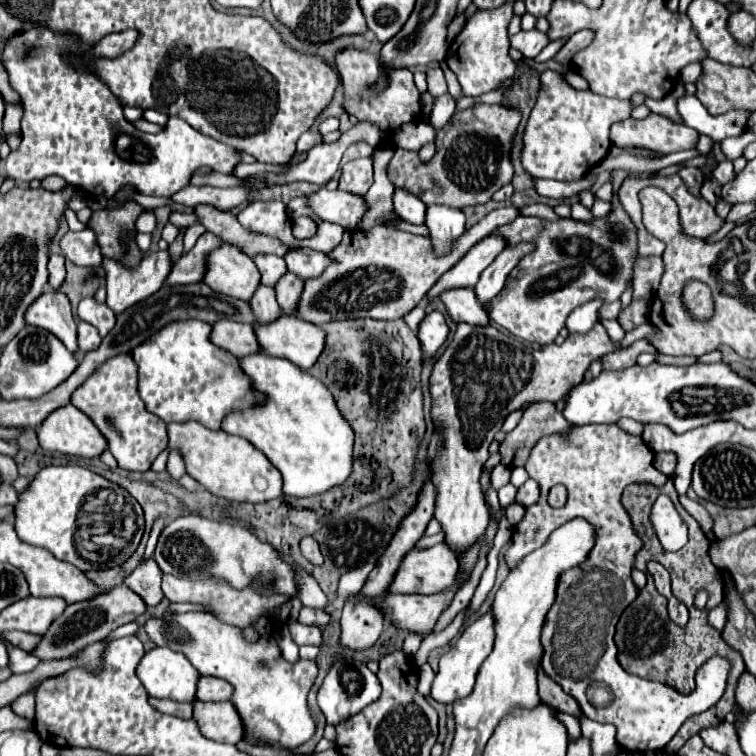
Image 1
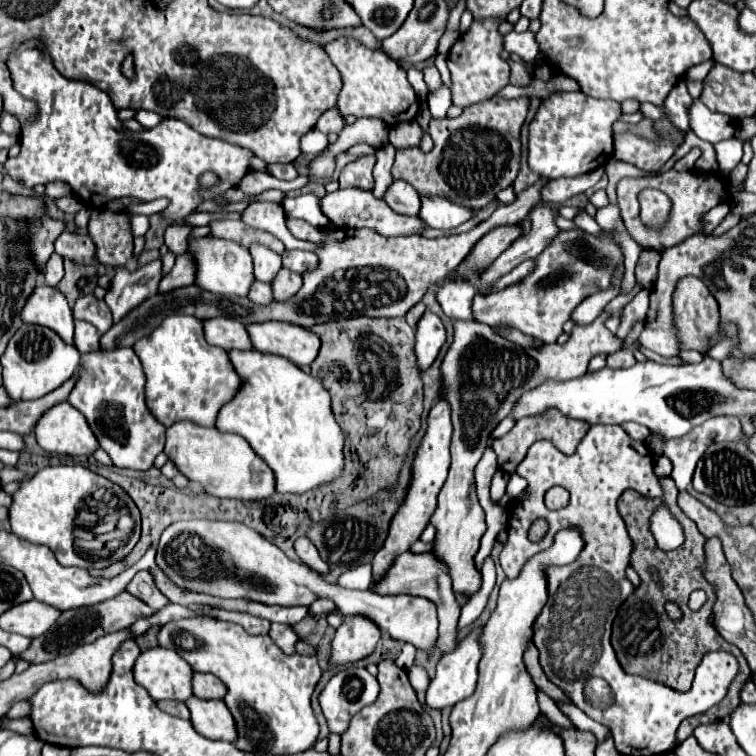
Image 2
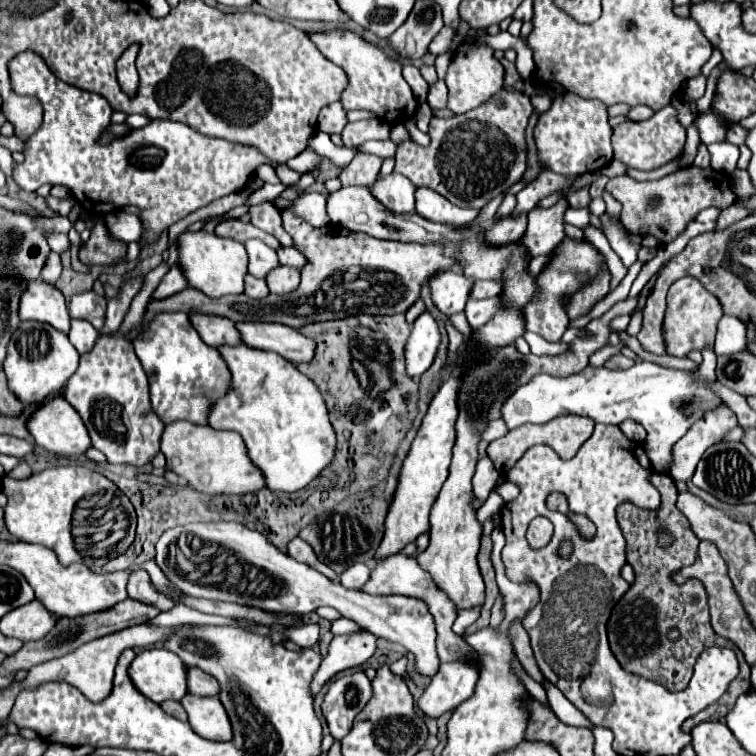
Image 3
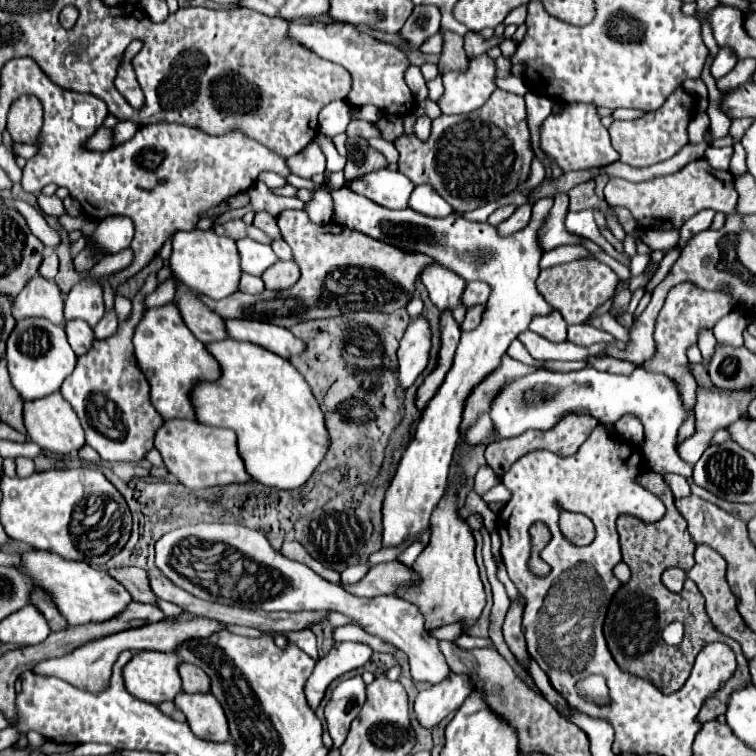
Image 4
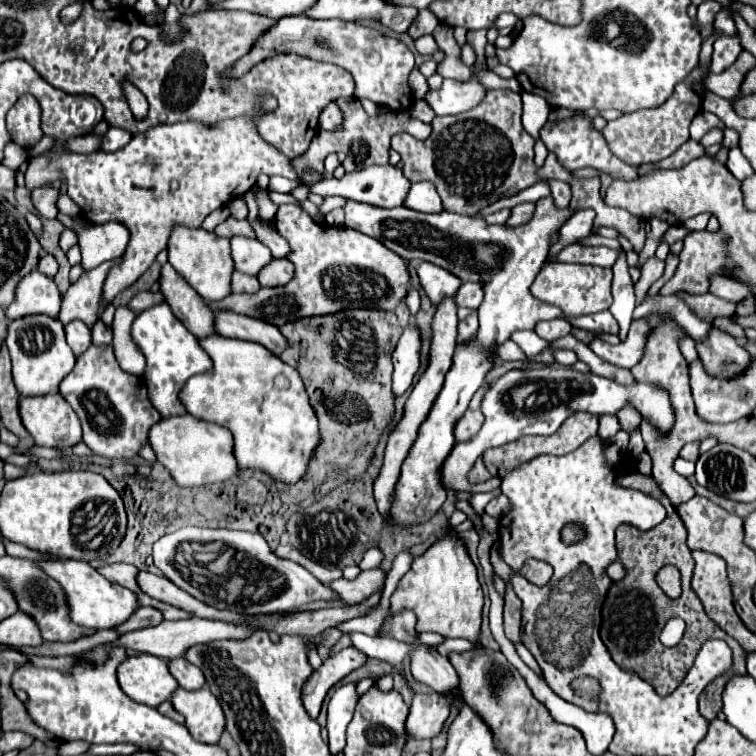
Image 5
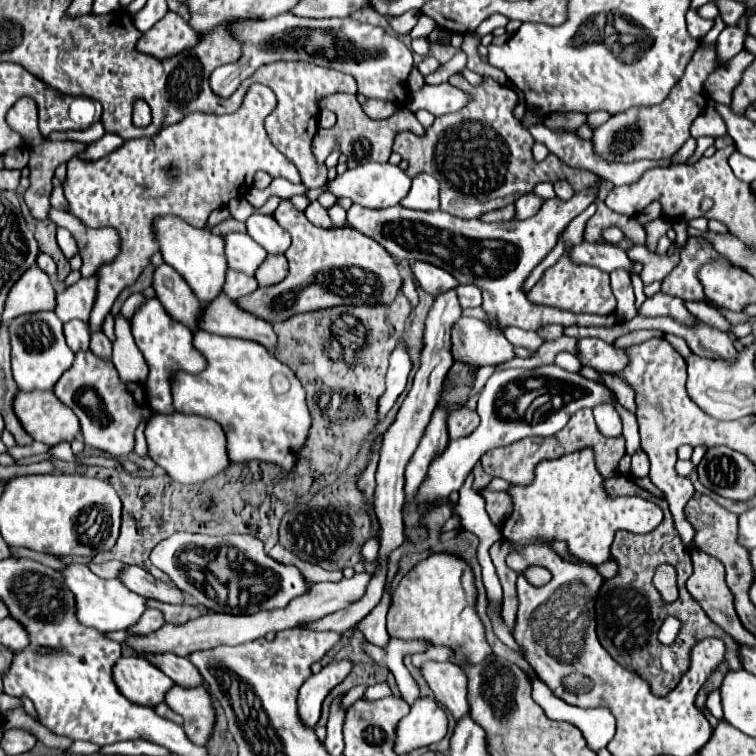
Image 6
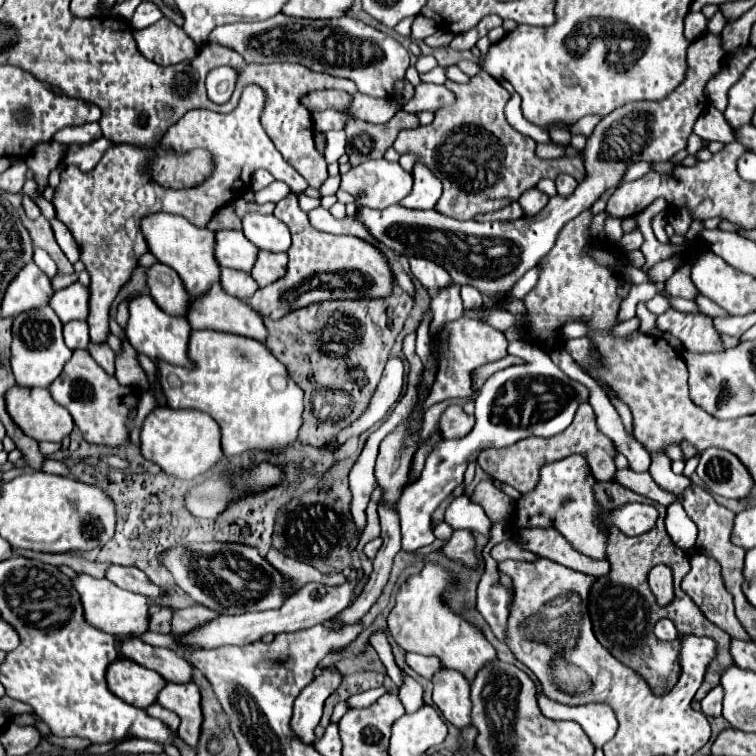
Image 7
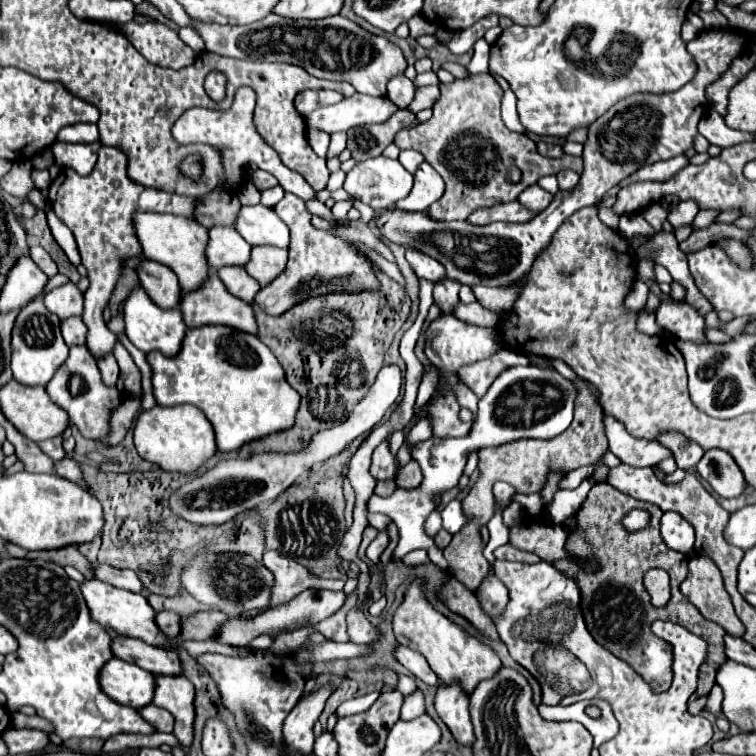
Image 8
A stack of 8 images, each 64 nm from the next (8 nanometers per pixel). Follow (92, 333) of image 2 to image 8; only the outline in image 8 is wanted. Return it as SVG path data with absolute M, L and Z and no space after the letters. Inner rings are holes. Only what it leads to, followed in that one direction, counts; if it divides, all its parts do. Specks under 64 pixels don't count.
M70 316L66 320L60 322L60 328L62 328L62 336L64 336L64 342L68 346L76 346L76 344L84 344L84 336L86 336L86 328L84 328L84 322L80 316Z

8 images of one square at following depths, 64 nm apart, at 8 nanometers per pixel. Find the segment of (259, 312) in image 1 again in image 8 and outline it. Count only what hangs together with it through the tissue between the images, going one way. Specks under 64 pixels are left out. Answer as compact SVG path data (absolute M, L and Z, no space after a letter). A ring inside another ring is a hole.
M224 266L218 270L218 278L224 282L230 294L244 302L252 302L256 292L260 290L260 284L252 276L248 276L242 266Z

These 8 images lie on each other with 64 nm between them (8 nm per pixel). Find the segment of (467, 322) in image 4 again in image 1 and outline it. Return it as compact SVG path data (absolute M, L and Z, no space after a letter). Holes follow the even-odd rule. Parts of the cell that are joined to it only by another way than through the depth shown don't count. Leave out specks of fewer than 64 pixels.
M616 196L612 198L610 216L592 220L590 224L572 218L548 222L536 216L518 216L494 234L502 234L510 246L522 240L534 240L536 250L520 260L500 294L486 304L488 320L522 340L538 344L554 342L576 306L592 298L602 298L604 302L618 300L626 282L632 278L632 266L638 254L636 228Z

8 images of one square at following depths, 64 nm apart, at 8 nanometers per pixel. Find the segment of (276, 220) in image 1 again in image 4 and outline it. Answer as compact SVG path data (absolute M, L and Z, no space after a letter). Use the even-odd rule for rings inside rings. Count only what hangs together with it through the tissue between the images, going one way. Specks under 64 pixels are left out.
M256 212L254 226L258 226L260 230L264 230L270 238L282 238L280 230L278 230L278 224L276 224L276 218L270 216L268 212Z

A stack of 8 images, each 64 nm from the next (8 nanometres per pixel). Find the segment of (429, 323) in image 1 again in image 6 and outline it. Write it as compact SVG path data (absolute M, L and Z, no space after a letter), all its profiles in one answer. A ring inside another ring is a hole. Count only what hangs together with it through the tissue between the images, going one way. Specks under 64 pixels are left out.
M398 344L398 348L390 356L390 366L386 372L386 390L378 398L378 416L386 416L388 410L394 406L396 398L404 392L410 368L412 368L410 354L402 344Z

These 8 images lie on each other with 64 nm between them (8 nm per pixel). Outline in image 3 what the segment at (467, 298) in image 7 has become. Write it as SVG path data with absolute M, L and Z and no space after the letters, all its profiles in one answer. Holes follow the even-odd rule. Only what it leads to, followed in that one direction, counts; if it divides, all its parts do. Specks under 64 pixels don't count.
M484 280L484 282L474 282L470 298L482 300L482 298L492 298L496 294L500 294L500 284L496 284L492 280Z

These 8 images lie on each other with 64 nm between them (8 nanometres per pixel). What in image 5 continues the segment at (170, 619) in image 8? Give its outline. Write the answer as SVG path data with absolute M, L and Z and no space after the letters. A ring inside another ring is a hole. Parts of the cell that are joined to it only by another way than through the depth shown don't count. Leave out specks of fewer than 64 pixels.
M142 606L136 610L136 616L132 616L132 620L120 624L120 628L116 628L118 632L126 634L126 632L132 632L132 630L142 630L142 628L150 628L150 626L158 626L162 622L162 616L156 608L148 608L148 606Z

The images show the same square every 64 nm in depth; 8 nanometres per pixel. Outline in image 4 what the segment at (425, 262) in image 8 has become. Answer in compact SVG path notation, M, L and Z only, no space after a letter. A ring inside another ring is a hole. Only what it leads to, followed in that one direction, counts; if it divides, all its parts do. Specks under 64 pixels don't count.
M428 264L420 272L420 280L426 286L430 300L438 310L444 308L454 310L460 304L460 296L464 292L466 282L460 276L456 276L452 270L442 268L440 264Z

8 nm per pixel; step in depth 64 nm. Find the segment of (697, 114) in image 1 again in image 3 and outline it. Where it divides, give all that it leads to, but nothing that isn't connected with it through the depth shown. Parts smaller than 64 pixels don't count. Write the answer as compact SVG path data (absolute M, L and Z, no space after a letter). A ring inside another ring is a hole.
M710 112L700 114L700 116L696 118L696 126L698 126L700 138L702 138L702 142L704 142L706 146L712 144L712 142L720 142L720 140L724 140L724 136L726 136L726 128L722 128L722 124L718 122L718 118L716 118L714 114L710 114Z

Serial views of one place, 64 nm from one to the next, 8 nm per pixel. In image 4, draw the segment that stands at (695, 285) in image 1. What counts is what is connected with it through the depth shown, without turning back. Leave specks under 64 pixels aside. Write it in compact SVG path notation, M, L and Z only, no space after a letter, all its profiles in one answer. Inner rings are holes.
M678 284L676 288L670 290L666 304L662 306L658 318L656 318L656 330L654 330L654 340L656 340L656 354L648 358L642 368L646 372L662 372L666 374L672 382L678 386L678 396L686 408L686 420L682 422L678 436L676 436L676 446L694 436L696 424L694 424L694 410L692 404L696 402L696 378L690 372L690 364L686 358L686 348L696 344L696 336L700 328L714 328L714 324L724 318L726 314L732 312L732 302L726 294L720 292L706 292L700 288L692 288L692 284Z

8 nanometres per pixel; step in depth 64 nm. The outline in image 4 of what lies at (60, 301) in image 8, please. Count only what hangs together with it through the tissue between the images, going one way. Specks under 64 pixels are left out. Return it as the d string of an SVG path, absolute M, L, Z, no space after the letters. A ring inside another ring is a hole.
M126 248L114 256L102 258L82 280L72 288L66 296L66 312L64 320L84 320L92 328L104 316L104 302L102 302L102 280L112 274L114 270L126 268L132 262L132 250Z

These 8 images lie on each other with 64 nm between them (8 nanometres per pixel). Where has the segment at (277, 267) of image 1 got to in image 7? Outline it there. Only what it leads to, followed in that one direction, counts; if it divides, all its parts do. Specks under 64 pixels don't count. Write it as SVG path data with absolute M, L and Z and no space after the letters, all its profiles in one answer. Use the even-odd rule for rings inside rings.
M218 230L216 232L216 246L214 246L214 258L218 266L250 272L252 264L256 262L258 248L242 236L238 230Z

